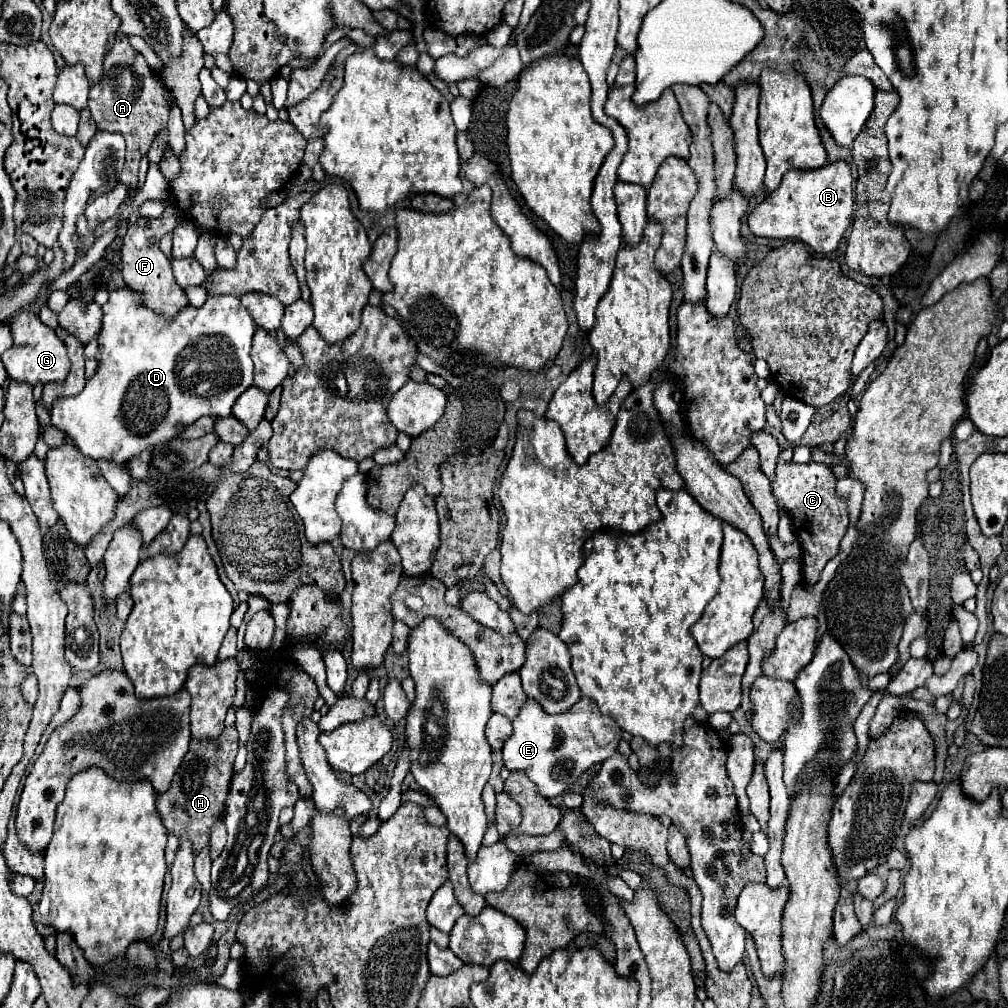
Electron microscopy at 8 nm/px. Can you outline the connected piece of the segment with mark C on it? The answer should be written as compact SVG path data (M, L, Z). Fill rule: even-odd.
M779 459L775 477L771 479L771 493L777 503L789 513L793 521L793 531L801 543L801 571L803 583L815 585L819 579L821 569L829 559L839 553L839 543L847 531L849 513L847 513L847 499L835 493L835 477L825 463L807 461L803 465L795 461Z

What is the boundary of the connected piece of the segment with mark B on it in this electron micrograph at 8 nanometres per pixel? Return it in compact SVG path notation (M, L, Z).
M835 161L815 171L787 171L779 189L769 193L767 199L749 213L749 229L759 237L795 239L817 253L831 253L851 223L853 205L853 175L849 163Z

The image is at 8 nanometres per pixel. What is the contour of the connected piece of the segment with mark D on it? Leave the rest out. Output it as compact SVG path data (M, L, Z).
M125 286L111 291L109 301L101 309L103 327L97 337L97 373L77 397L57 399L51 409L51 423L65 431L83 455L125 465L125 461L139 455L143 449L177 437L181 427L203 415L231 415L237 397L253 385L253 361L249 351L257 325L249 311L239 303L239 297L207 297L203 307L185 307L173 321L167 321L161 319L161 315L147 311L147 307L139 303L139 295Z

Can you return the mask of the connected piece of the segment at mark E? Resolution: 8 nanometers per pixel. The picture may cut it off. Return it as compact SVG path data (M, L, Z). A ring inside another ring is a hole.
M527 699L523 711L513 721L513 733L505 741L501 753L503 765L509 771L523 771L537 785L537 791L551 799L565 793L591 765L607 761L617 751L619 741L619 725L613 719L607 719L607 715L603 715L589 699L579 699L579 703L575 703L565 715L547 715L533 699ZM561 763L571 763L569 773L561 775L557 769Z

